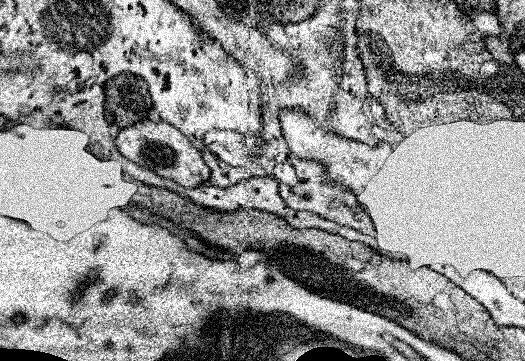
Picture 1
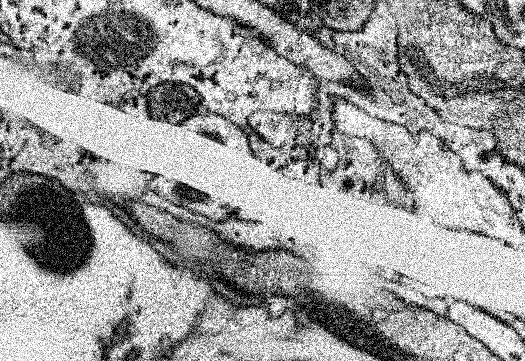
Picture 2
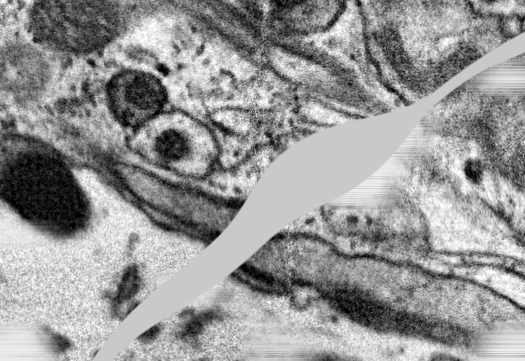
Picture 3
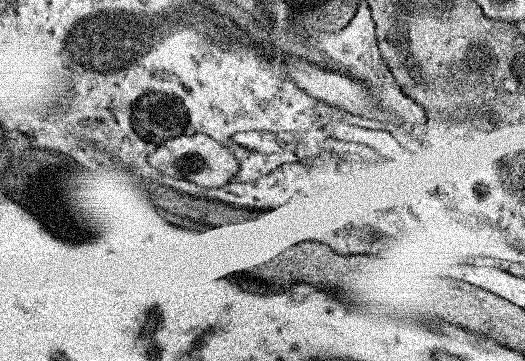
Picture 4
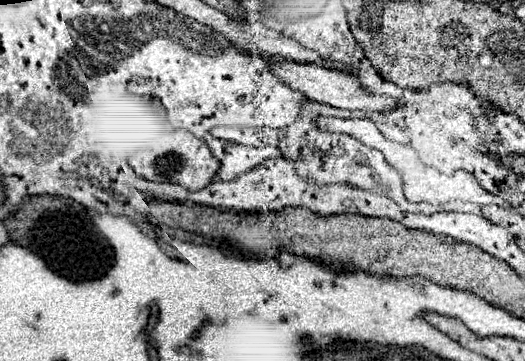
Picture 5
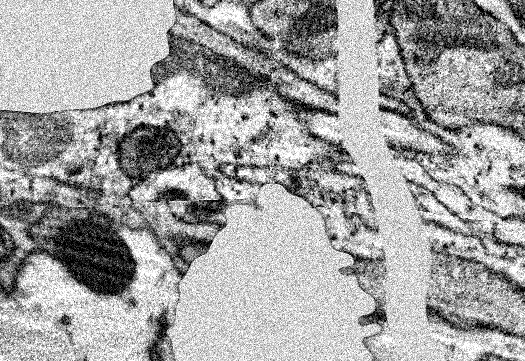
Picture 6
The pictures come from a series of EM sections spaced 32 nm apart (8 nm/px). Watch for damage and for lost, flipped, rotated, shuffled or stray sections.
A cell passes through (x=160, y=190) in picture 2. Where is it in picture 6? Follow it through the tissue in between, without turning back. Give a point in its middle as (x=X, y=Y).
(x=184, y=193)

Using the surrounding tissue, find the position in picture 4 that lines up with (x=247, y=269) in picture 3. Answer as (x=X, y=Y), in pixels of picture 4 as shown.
(x=249, y=280)

